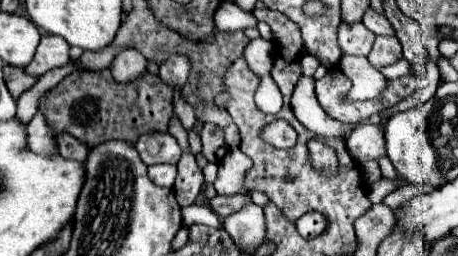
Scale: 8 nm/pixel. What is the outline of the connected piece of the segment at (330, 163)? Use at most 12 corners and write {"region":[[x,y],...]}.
{"region":[[318,139],[308,143],[314,167],[332,175],[338,169],[336,153]]}

